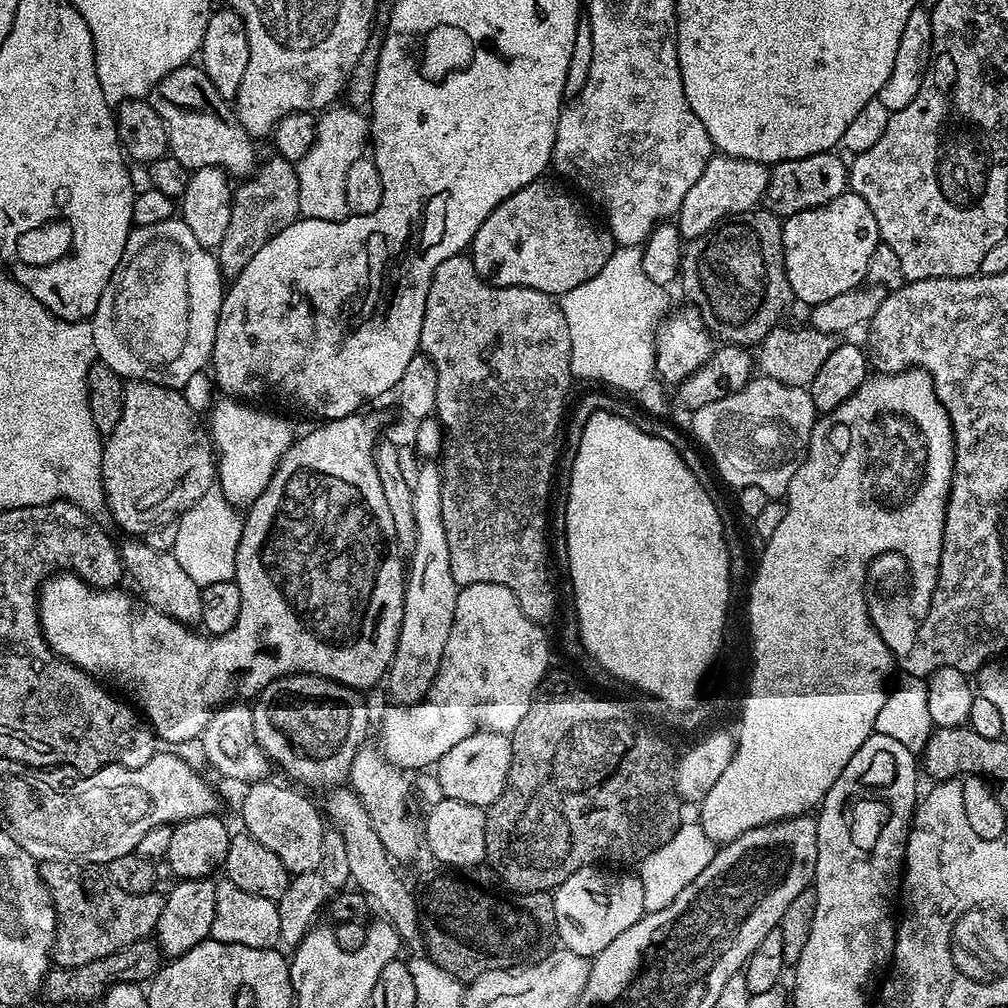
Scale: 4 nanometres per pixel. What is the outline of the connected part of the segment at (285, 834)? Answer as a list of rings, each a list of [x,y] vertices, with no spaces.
[[[265,778],[249,783],[244,792],[244,801],[240,804],[240,816],[244,819],[243,831],[247,832],[266,850],[274,850],[282,858],[289,874],[314,872],[319,866],[322,838],[326,831],[326,820],[321,809],[316,808],[300,792],[287,788],[284,784],[271,784]]]

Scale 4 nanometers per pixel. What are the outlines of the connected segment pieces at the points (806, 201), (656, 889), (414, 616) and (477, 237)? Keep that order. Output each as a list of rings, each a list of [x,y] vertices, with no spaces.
[[[835,151],[819,152],[818,154],[810,154],[806,158],[798,158],[797,160],[783,160],[780,164],[771,165],[768,173],[768,188],[764,191],[762,201],[763,207],[781,218],[787,218],[805,212],[811,208],[820,208],[824,204],[829,204],[834,198],[844,195],[849,191],[848,187],[848,169],[843,155],[836,156]]]
[[[681,823],[678,831],[670,838],[670,842],[658,846],[658,850],[654,850],[646,859],[639,861],[638,875],[642,882],[645,912],[662,910],[670,906],[670,902],[678,898],[680,891],[690,882],[694,882],[694,878],[698,878],[698,874],[702,874],[706,866],[710,866],[710,858],[714,858],[716,849],[717,845],[706,834],[706,830],[702,830],[700,823]]]
[[[424,462],[420,465],[418,482],[412,488],[416,541],[406,564],[404,609],[402,610],[402,626],[398,634],[396,653],[392,659],[392,665],[388,667],[386,673],[388,692],[392,695],[391,699],[398,704],[416,704],[427,697],[428,688],[434,682],[444,657],[446,638],[450,638],[450,626],[454,626],[454,610],[458,602],[460,588],[454,582],[454,574],[450,574],[450,545],[446,543],[446,526],[442,526],[443,481],[444,477],[440,475],[439,463]]]
[[[548,178],[535,180],[532,184],[527,184],[522,190],[518,190],[514,194],[510,194],[510,198],[506,198],[494,211],[486,218],[486,222],[482,222],[482,226],[478,226],[478,234],[474,234],[470,245],[470,255],[474,266],[480,275],[490,278],[493,284],[497,284],[499,288],[506,286],[522,286],[523,288],[537,288],[551,296],[562,298],[570,290],[574,290],[574,286],[582,286],[582,282],[590,282],[590,278],[594,278],[594,274],[598,274],[598,270],[602,270],[602,266],[606,266],[606,262],[610,262],[613,252],[616,251],[618,245],[612,239],[612,233],[600,228],[567,196],[566,193],[560,192],[560,188],[556,184],[551,184]]]

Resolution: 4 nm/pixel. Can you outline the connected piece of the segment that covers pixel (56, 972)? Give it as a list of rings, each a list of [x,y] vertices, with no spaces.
[[[145,938],[122,946],[122,950],[114,950],[114,954],[106,954],[102,958],[94,958],[94,962],[86,962],[73,968],[53,967],[44,978],[42,996],[60,1004],[69,1000],[72,1004],[84,1004],[87,1000],[99,1001],[110,986],[115,984],[143,985],[152,979],[162,967],[162,953],[155,939]]]

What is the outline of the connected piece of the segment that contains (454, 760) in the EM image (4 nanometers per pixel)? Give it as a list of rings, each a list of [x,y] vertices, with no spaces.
[[[481,730],[470,734],[470,738],[462,738],[462,742],[446,750],[434,766],[439,795],[458,802],[470,802],[470,806],[486,810],[502,794],[511,761],[512,741],[505,733]]]

